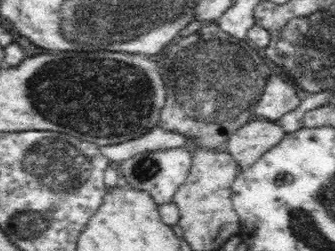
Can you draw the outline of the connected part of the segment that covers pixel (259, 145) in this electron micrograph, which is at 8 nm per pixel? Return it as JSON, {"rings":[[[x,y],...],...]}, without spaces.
{"rings":[[[255,117],[234,131],[224,149],[244,169],[280,143],[284,135],[284,129],[277,122]]]}

